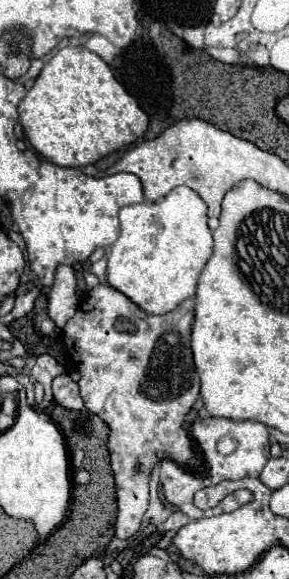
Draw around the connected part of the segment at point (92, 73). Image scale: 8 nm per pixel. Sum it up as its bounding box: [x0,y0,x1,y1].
[18,46,148,168]

